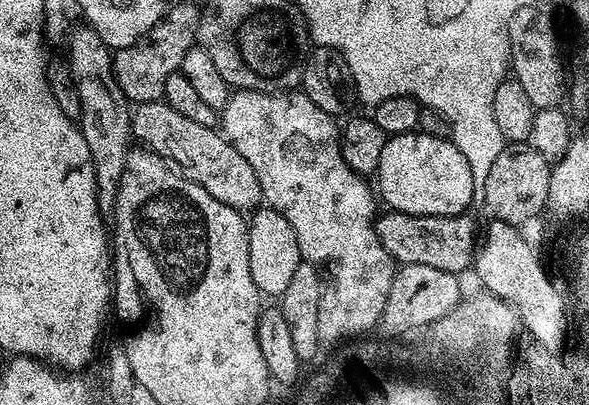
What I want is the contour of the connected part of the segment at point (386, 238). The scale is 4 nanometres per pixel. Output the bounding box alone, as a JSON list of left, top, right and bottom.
[375,209,477,276]

